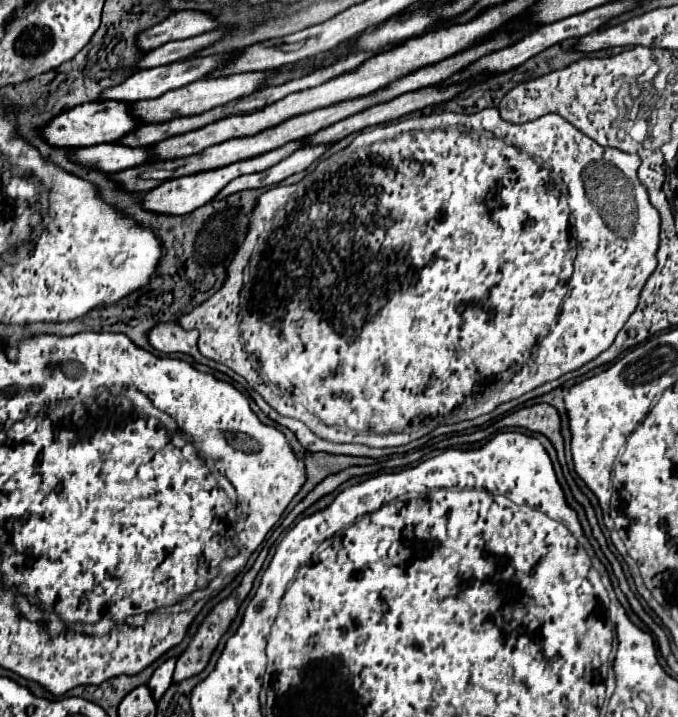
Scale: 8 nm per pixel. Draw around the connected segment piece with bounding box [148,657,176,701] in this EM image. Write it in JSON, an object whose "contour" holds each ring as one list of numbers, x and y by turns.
{"contour":[[170,657,166,659,164,663,160,663,160,667,154,671,152,679,148,681,148,687,154,695,154,699,158,701,158,697,162,697,162,693,168,689,168,685,172,683,172,671,174,671,174,663,176,663,176,657]]}

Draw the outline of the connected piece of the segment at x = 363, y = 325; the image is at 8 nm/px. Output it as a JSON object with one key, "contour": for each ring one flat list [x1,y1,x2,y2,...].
{"contour":[[488,107,472,115,432,113,426,117,402,119,398,123,364,131,350,143,350,147,320,161,318,167,312,173,308,173,300,183,288,187,278,185,264,193,264,197,258,201,258,209,254,209,252,213,252,223,246,241,240,245,234,261,230,263,226,285,218,293,214,293,214,297,204,301,198,309,190,311,186,317,180,317,180,327,198,329,198,349,204,357,228,365,232,371,244,377,250,383,250,387,254,387,266,399,270,407,274,407,284,417,294,417,302,421,316,437,332,443,360,443,368,447,406,445,430,433,438,425,476,419,478,415,490,413,500,403,512,401,546,381,558,379,564,373,580,369,612,345,616,333,622,329,624,321,636,309,642,285,656,269,660,215,650,205,646,189,638,181,638,165,638,155,630,155,614,147,602,147,594,139,578,131,574,125,566,123,562,117,552,113,528,121,524,125,514,125,504,121,498,115,496,107]]}

